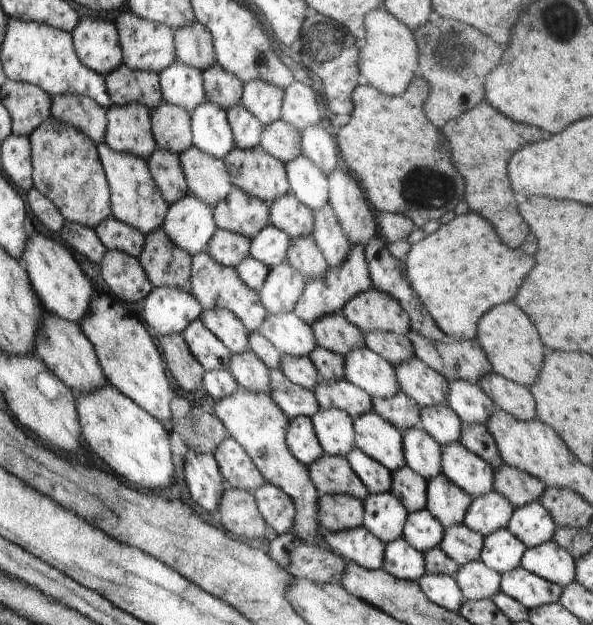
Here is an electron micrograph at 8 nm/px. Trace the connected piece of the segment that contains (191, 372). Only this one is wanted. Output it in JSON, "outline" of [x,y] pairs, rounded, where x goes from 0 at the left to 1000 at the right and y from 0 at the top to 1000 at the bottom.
{"outline":[[[290,533],[268,544],[277,555],[278,584],[302,619],[322,635],[337,630],[341,606],[347,594],[325,571],[307,534]]]}

